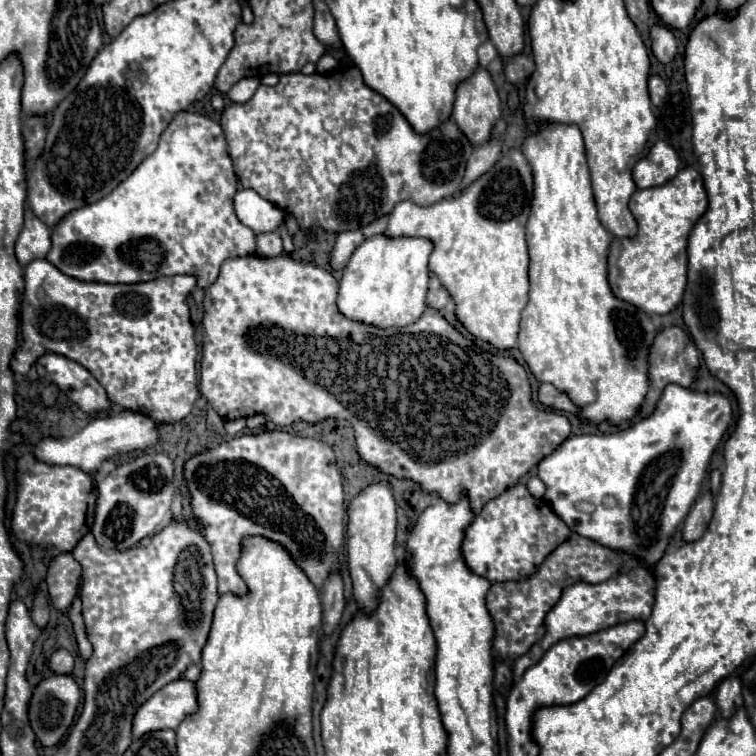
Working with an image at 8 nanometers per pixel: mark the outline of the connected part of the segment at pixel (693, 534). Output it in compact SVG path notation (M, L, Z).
M706 491L690 509L686 521L684 521L684 529L682 529L682 537L684 541L698 541L702 537L702 533L706 531L710 519L712 519L712 509L714 509L714 497L710 491Z

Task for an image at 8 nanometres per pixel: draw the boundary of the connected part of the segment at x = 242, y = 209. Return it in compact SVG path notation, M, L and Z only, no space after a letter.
M242 189L236 193L234 209L240 223L250 227L256 235L276 231L284 219L284 213L274 203L262 199L252 189Z

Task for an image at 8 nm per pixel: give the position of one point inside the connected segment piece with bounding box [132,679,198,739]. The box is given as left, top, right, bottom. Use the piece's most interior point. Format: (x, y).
(166, 708)

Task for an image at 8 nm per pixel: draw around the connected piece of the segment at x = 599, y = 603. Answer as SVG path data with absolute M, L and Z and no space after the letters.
M632 569L628 573L620 573L614 579L602 581L602 583L574 583L570 587L566 587L566 591L562 591L562 597L558 599L558 603L548 611L546 615L546 635L534 643L534 647L530 647L530 651L526 655L522 655L516 663L514 663L514 673L522 675L530 665L538 663L538 659L542 659L542 655L560 639L568 639L568 637L576 637L576 635L590 635L596 631L602 631L606 627L612 627L616 623L626 623L626 621L646 621L650 617L652 605L654 605L654 575L648 569Z

